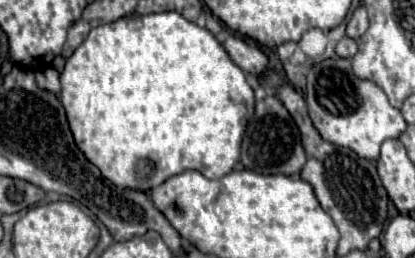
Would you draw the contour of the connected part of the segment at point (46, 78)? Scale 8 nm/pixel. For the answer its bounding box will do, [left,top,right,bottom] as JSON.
[36,68,60,92]

